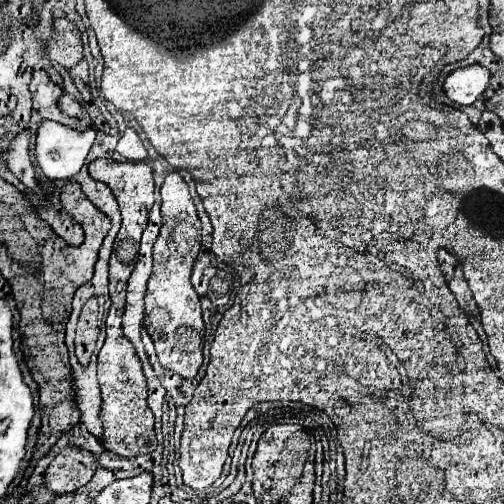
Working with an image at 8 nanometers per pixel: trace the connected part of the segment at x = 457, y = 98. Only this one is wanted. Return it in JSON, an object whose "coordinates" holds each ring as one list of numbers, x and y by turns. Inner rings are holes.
{"coordinates":[[470,65,470,67,458,67,454,69,442,89,444,95,456,103,456,105,472,105,490,85,490,71,484,69,482,65]]}

